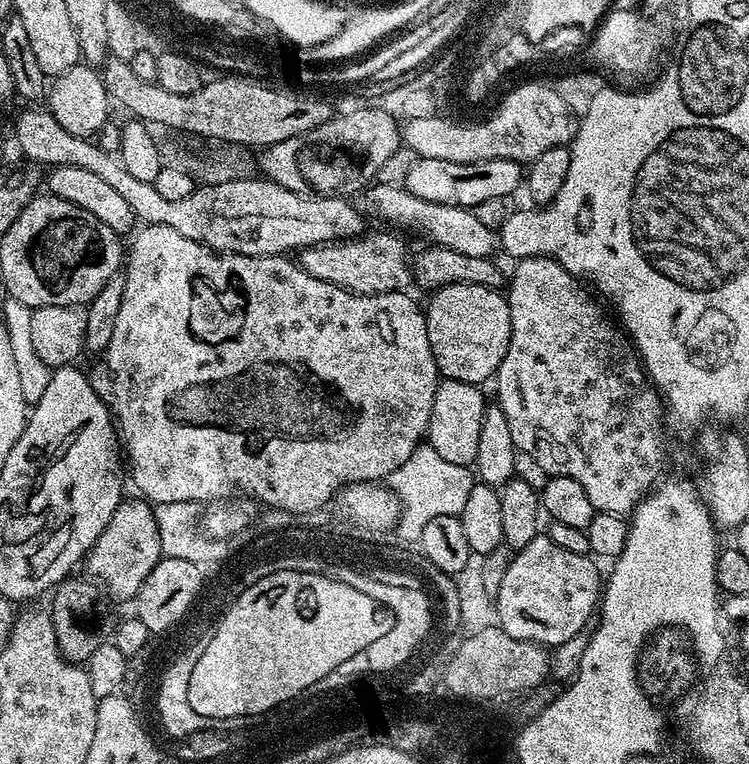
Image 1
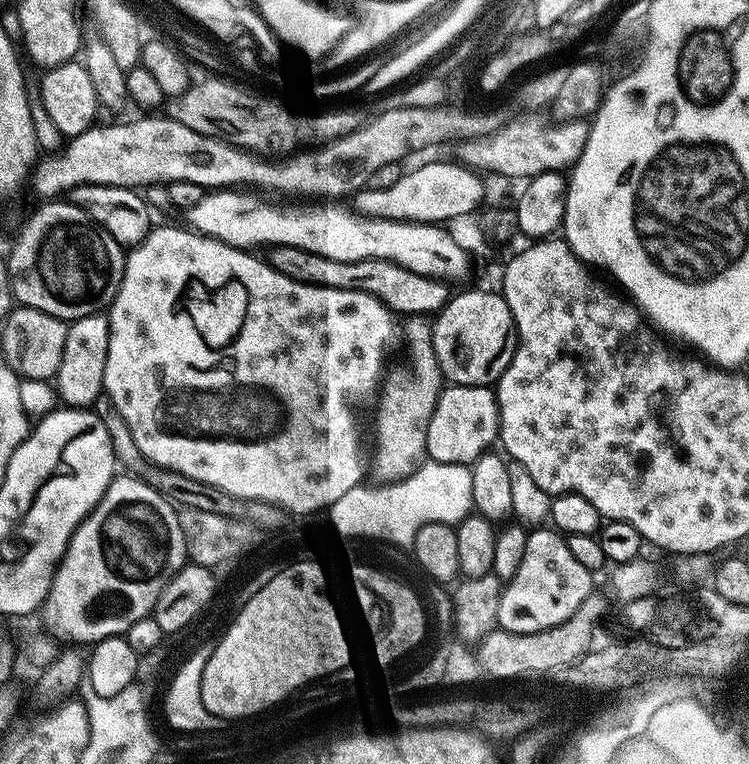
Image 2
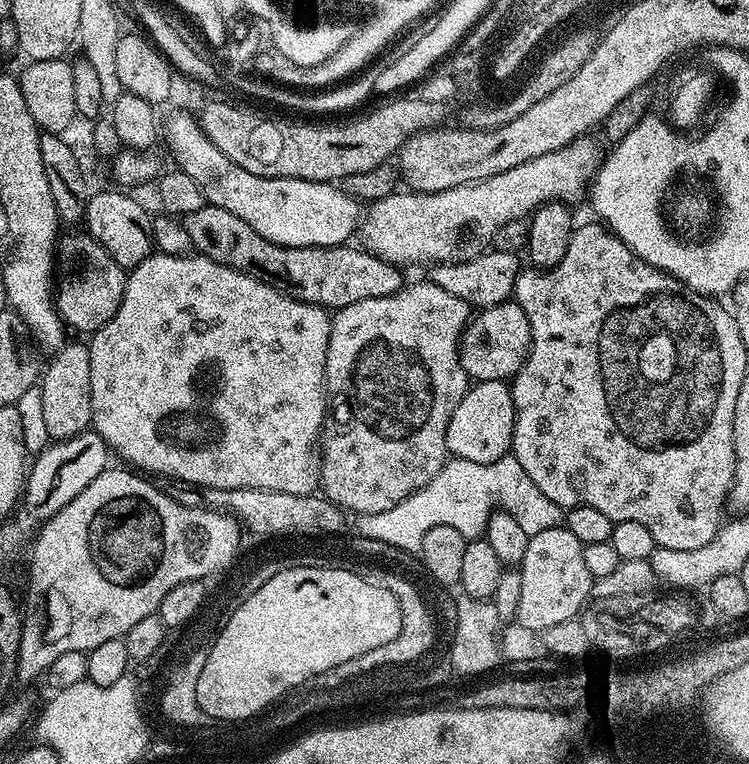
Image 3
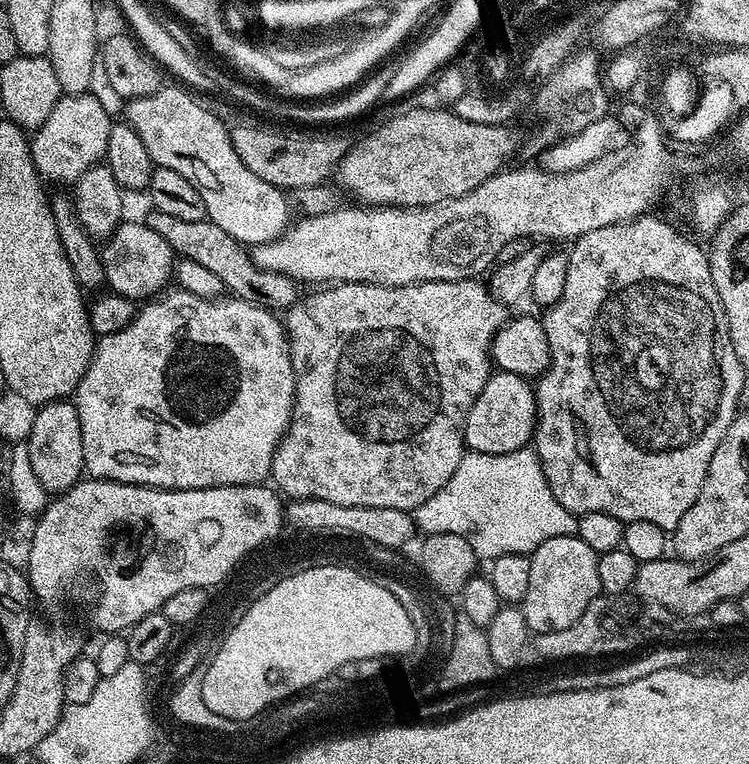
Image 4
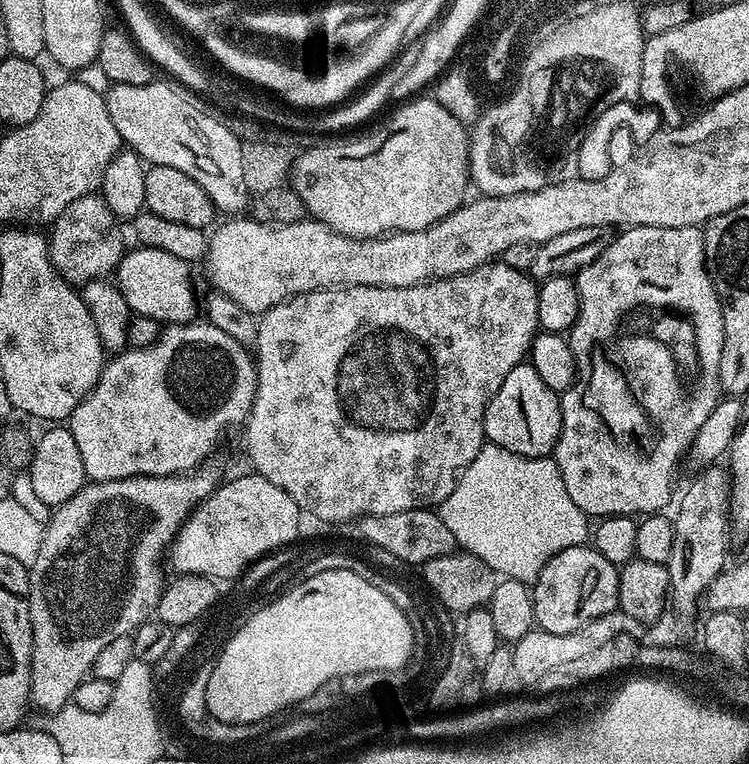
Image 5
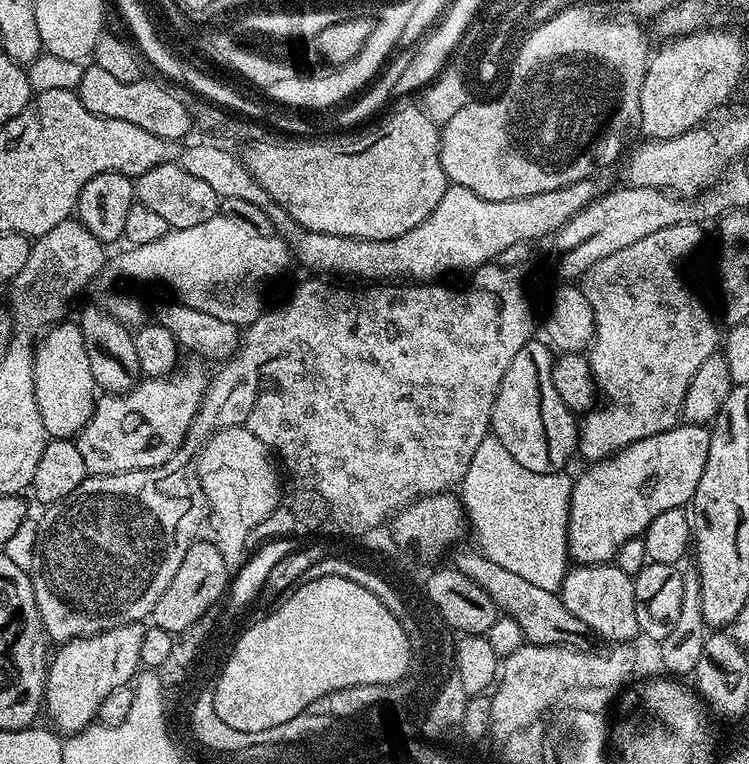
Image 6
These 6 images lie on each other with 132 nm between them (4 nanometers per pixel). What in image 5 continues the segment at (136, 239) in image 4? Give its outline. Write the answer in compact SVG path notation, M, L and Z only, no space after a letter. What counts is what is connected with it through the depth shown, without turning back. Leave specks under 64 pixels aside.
M132 246L125 251L114 273L114 282L126 298L129 313L150 318L162 326L190 324L197 319L196 292L192 289L192 276L188 273L189 261L174 258L166 250Z

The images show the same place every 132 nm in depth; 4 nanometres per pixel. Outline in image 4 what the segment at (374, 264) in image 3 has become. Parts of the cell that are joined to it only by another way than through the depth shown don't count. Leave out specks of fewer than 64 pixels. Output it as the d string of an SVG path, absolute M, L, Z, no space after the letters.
M155 210L149 213L146 222L150 230L156 231L165 242L170 242L173 253L177 257L198 262L199 265L216 274L224 283L225 289L237 300L245 300L269 310L287 310L291 304L295 304L300 299L302 292L301 289L296 289L299 288L297 281L274 270L262 270L252 261L251 251L234 238L230 238L230 234L222 230L222 226L214 226L212 220L205 218L198 222L186 222L182 218L173 218L171 214L162 214Z

